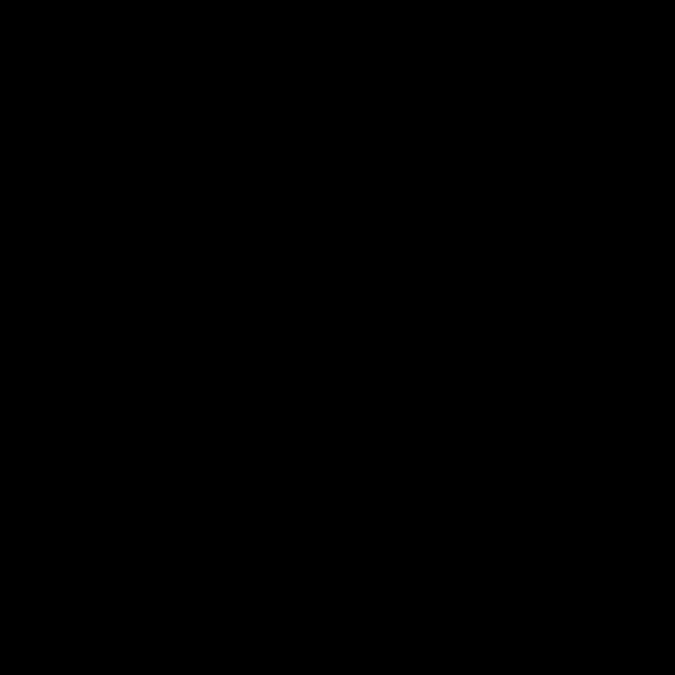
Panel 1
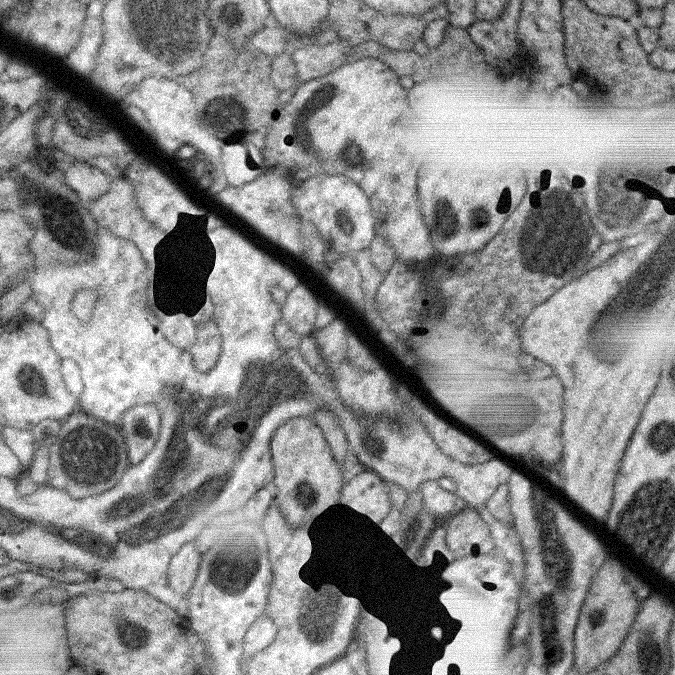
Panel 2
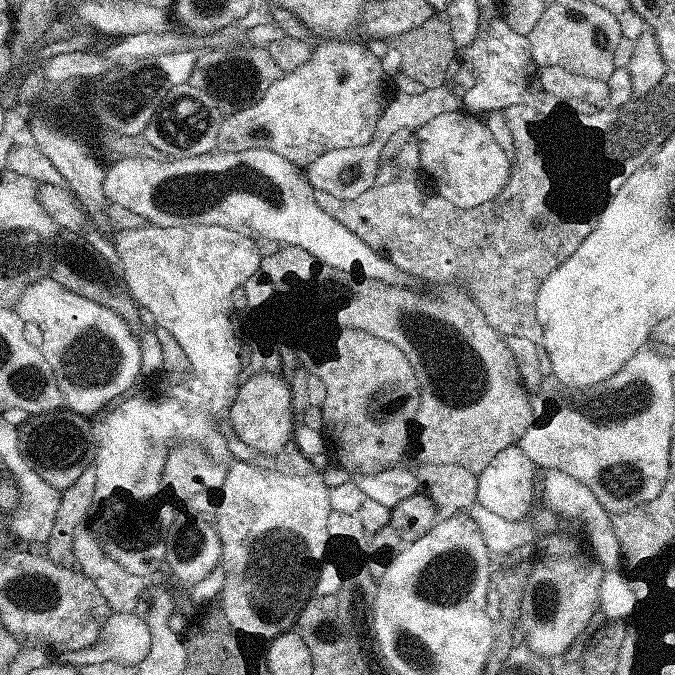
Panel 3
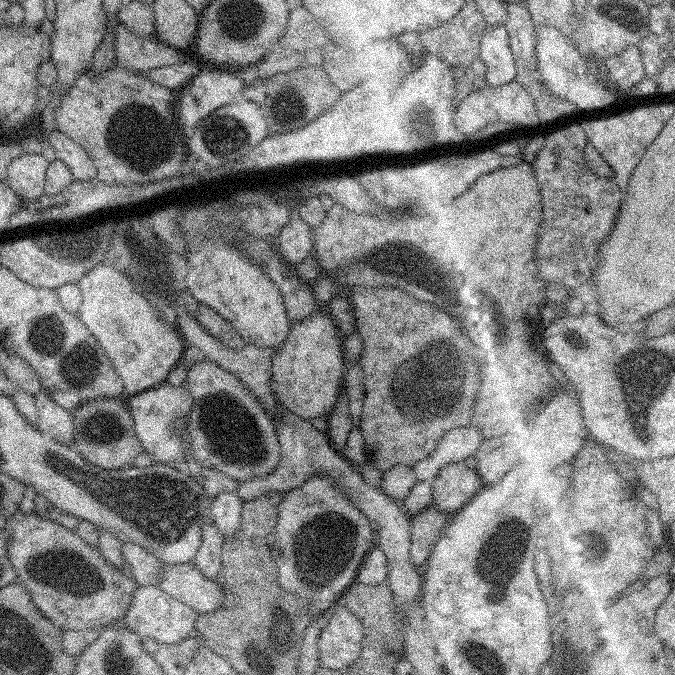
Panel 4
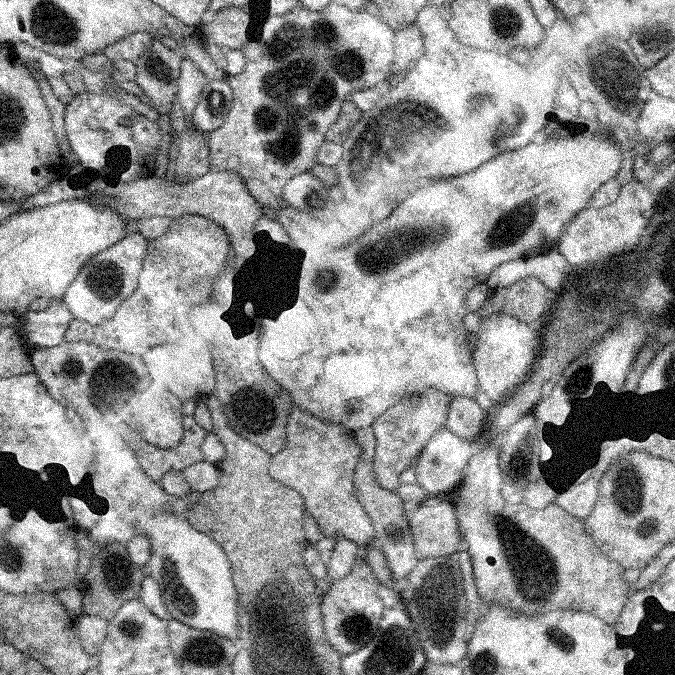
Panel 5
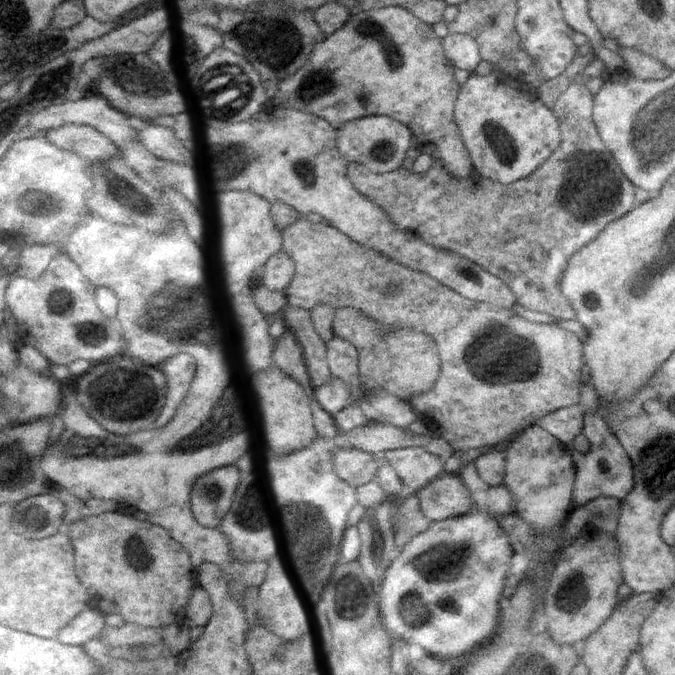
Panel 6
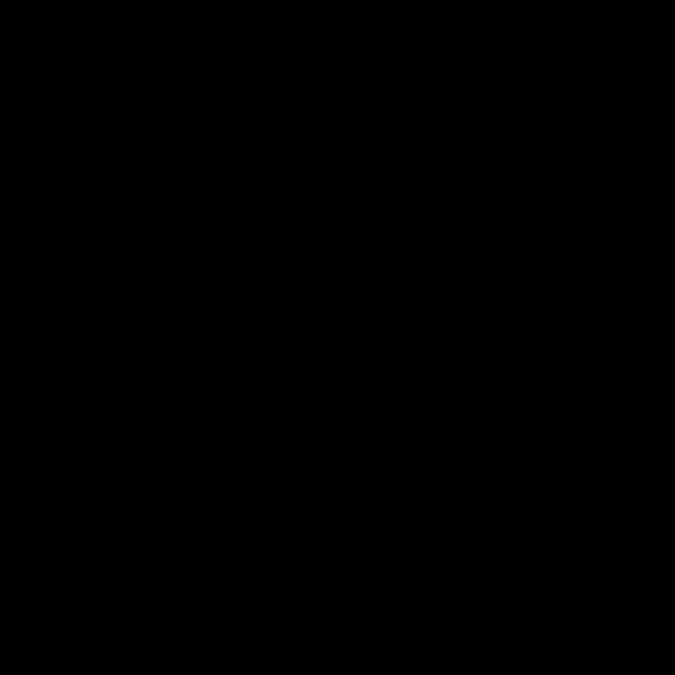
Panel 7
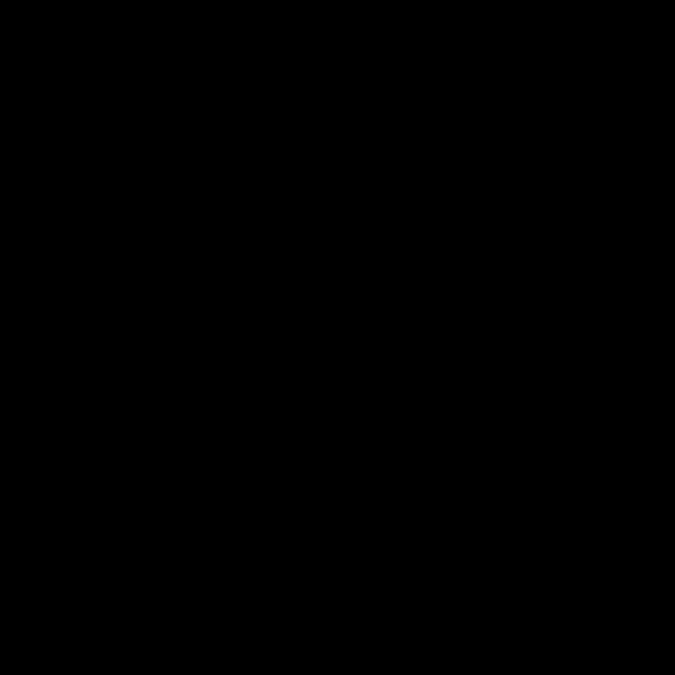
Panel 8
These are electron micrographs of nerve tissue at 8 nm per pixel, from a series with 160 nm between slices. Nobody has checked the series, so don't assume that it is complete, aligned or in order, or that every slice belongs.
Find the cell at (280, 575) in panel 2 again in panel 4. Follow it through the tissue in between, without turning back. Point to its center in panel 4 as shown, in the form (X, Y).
(322, 538)

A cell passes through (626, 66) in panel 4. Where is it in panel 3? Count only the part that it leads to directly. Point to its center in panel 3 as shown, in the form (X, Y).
(556, 81)

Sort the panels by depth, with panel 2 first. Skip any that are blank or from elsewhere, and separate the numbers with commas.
2, 6, 3, 4, 5

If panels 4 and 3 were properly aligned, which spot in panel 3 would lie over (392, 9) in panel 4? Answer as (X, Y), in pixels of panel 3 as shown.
(359, 19)

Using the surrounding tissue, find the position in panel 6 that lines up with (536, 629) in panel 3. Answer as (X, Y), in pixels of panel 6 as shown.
(568, 604)

